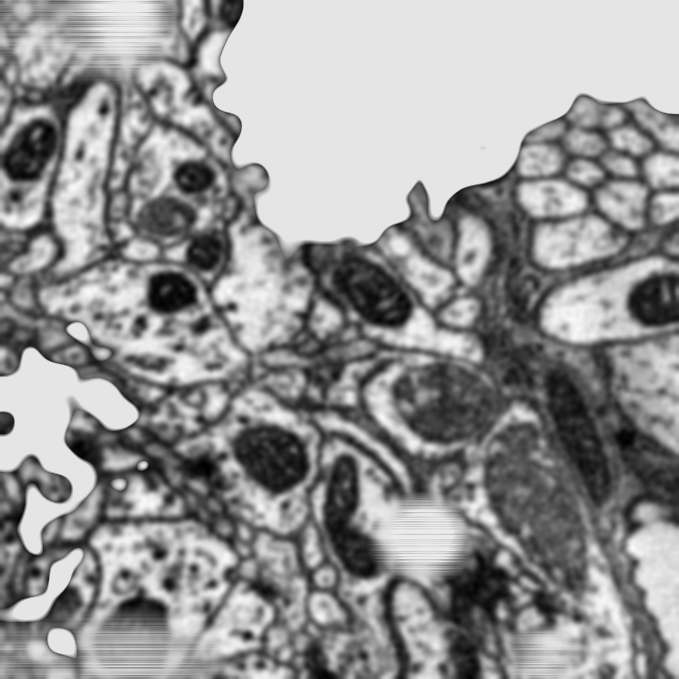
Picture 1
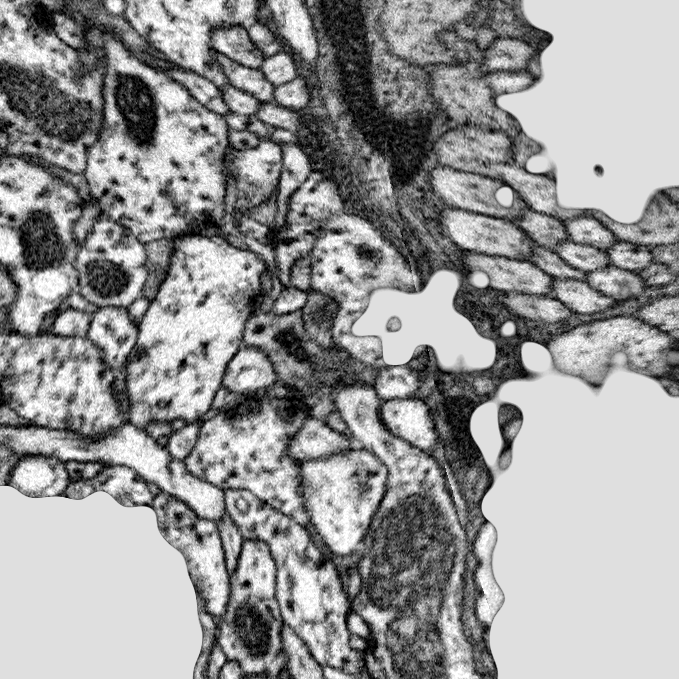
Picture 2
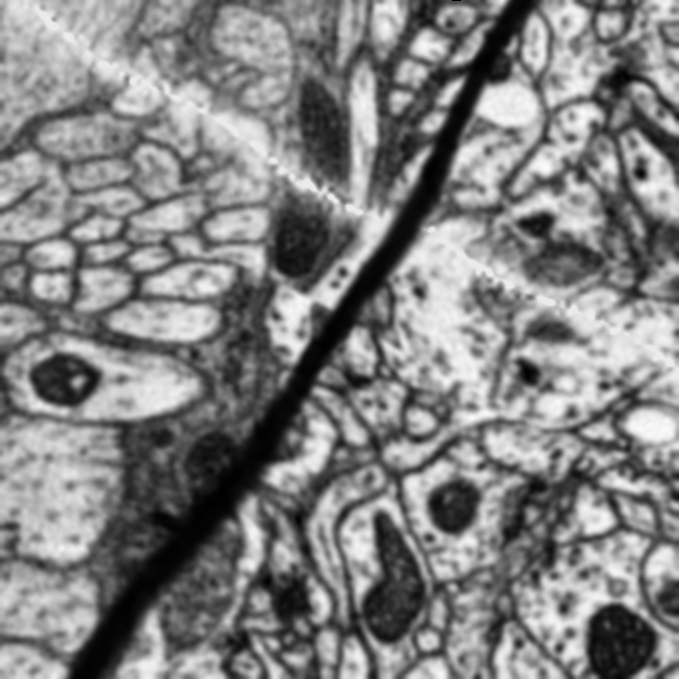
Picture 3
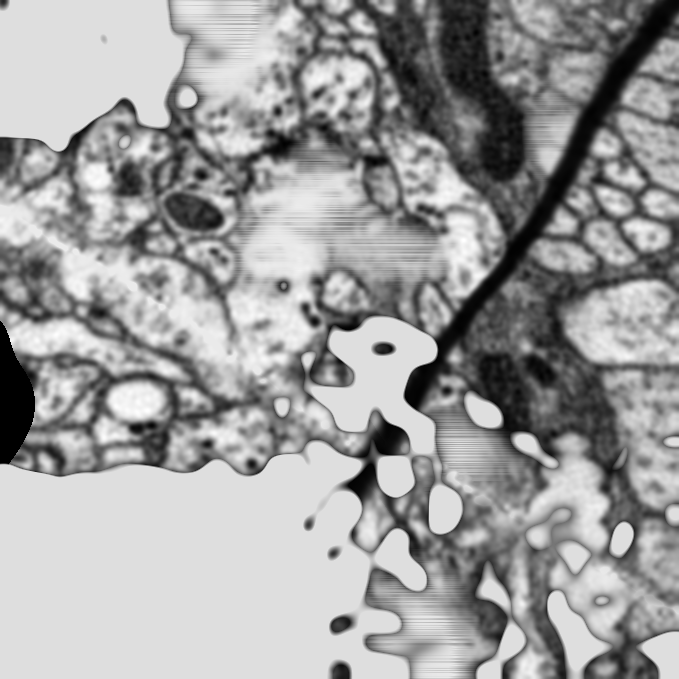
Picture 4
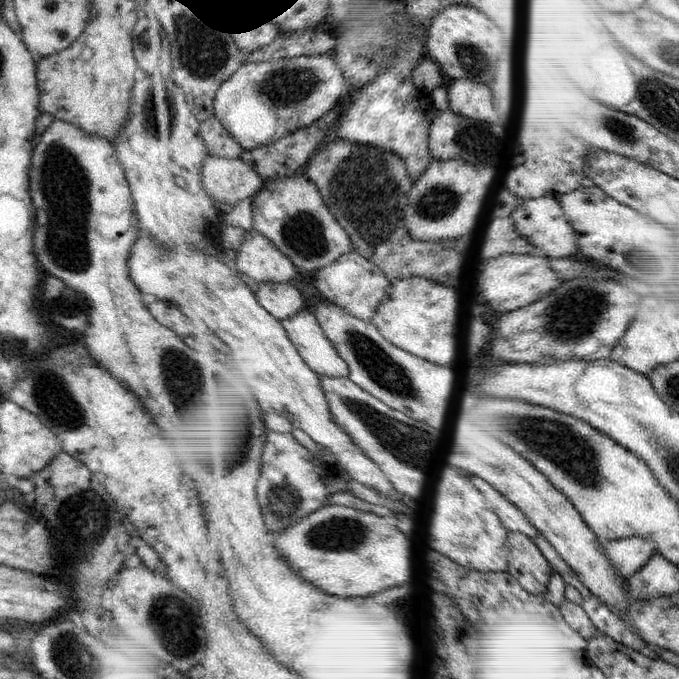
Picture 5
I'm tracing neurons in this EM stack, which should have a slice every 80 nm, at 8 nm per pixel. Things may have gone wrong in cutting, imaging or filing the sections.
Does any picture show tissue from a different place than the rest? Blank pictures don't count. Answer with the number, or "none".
5

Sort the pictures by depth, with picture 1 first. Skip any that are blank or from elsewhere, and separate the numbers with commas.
1, 3, 4, 2

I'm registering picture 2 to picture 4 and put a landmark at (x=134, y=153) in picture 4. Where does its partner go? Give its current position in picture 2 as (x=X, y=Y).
(x=37, y=214)

